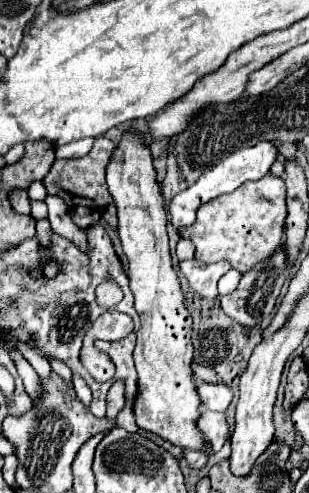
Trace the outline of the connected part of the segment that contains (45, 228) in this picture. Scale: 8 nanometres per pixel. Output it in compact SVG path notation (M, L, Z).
M42 219L36 222L36 235L43 247L48 247L51 241L52 229L48 219Z

